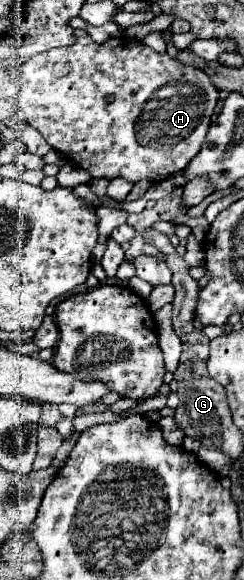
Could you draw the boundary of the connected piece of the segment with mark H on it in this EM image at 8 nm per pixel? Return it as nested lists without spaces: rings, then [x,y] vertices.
[[[80,37],[74,41],[74,45],[68,47],[58,47],[58,49],[50,49],[46,53],[38,53],[34,57],[30,57],[24,65],[22,65],[22,73],[20,73],[20,97],[18,97],[18,113],[24,121],[28,121],[34,129],[38,129],[42,133],[42,137],[50,143],[50,147],[54,151],[58,151],[60,155],[64,155],[70,163],[82,167],[84,171],[88,171],[92,177],[106,177],[116,179],[116,177],[124,177],[130,183],[136,183],[140,179],[148,179],[148,181],[160,181],[166,179],[170,175],[174,175],[176,171],[184,169],[192,157],[198,155],[198,151],[204,145],[206,133],[210,129],[210,119],[214,115],[216,103],[220,99],[220,93],[216,89],[216,85],[210,81],[210,77],[196,67],[184,65],[178,59],[170,57],[168,53],[156,53],[154,49],[150,49],[148,45],[144,45],[138,39],[130,39],[130,37],[110,37],[104,43],[96,43],[90,37]]]

